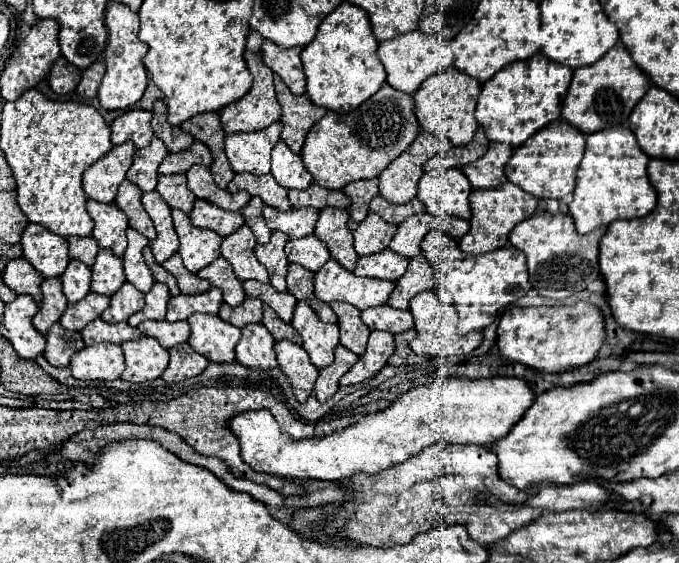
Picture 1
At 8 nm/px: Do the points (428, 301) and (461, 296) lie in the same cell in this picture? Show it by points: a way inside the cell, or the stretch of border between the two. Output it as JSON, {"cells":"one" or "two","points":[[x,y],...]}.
{"cells":"two","points":[[432,290],[436,290],[440,302],[442,302],[444,294],[452,298],[452,304],[458,313],[458,325]]}

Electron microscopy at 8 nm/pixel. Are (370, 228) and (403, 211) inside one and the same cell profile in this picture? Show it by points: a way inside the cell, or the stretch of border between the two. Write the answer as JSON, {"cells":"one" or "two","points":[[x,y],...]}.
{"cells":"two","points":[[369,212],[374,212],[374,214],[378,214],[378,216],[380,216],[382,220],[385,220],[390,224],[397,225]]}

